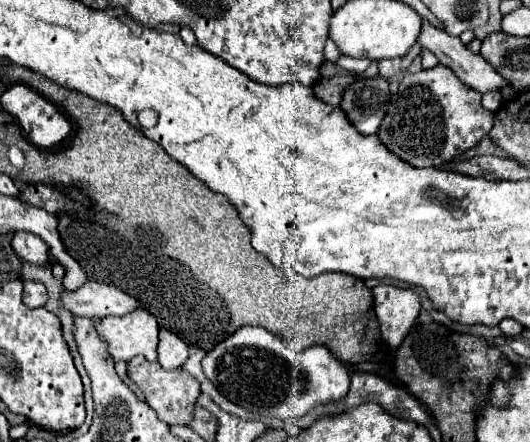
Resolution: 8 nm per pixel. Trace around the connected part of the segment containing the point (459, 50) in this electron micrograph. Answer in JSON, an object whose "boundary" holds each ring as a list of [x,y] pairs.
{"boundary":[[[426,19],[422,23],[422,33],[418,37],[420,45],[438,57],[438,63],[450,67],[466,85],[480,93],[498,91],[506,81],[490,67],[490,63],[476,53],[470,53],[458,37],[446,35],[442,29],[430,25]]]}

